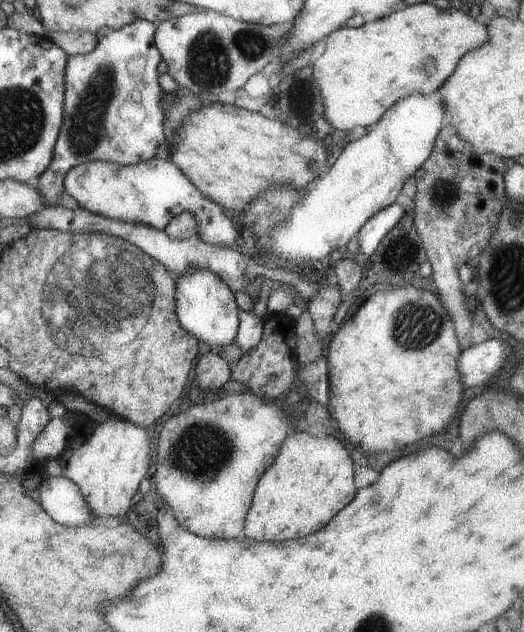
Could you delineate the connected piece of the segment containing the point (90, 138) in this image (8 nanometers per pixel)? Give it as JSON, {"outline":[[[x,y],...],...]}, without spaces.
{"outline":[[[137,20],[131,22],[129,25],[123,26],[119,29],[104,28],[98,29],[96,32],[97,45],[94,50],[83,55],[69,55],[67,68],[65,70],[65,116],[64,122],[61,126],[61,132],[57,138],[56,148],[53,150],[53,161],[49,164],[49,168],[36,179],[36,183],[39,191],[45,195],[45,206],[60,204],[60,194],[65,191],[65,178],[69,174],[69,170],[76,165],[94,162],[94,161],[106,161],[113,162],[119,165],[135,165],[142,161],[149,161],[150,159],[161,158],[169,159],[172,157],[172,146],[168,144],[168,138],[164,134],[164,124],[162,124],[162,118],[164,118],[164,110],[162,110],[162,103],[165,104],[162,98],[162,88],[158,86],[158,72],[156,72],[156,66],[160,64],[163,58],[160,58],[161,49],[156,43],[156,32],[158,24],[147,20]]]}

